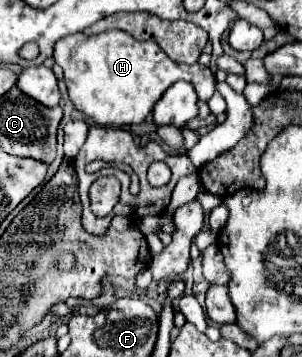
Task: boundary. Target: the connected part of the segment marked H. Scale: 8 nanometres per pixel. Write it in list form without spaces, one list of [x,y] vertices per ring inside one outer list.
[[[122,30],[102,32],[98,36],[70,34],[54,44],[54,60],[62,66],[72,104],[102,126],[130,126],[140,124],[152,112],[154,104],[176,80],[194,84],[198,100],[214,94],[214,76],[204,64],[176,64],[162,48],[152,42],[140,42]]]

